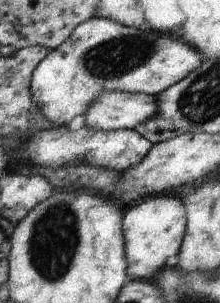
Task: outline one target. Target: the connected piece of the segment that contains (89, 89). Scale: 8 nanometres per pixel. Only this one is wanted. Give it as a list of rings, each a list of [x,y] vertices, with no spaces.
[[[92,16],[82,22],[62,45],[44,57],[36,66],[30,81],[32,103],[41,109],[42,115],[56,127],[67,126],[78,115],[86,115],[92,101],[101,97],[102,92],[139,93],[154,97],[169,87],[176,85],[203,62],[203,54],[190,47],[188,43],[166,37],[162,33],[142,31],[140,28],[126,27],[110,19],[98,19]]]

